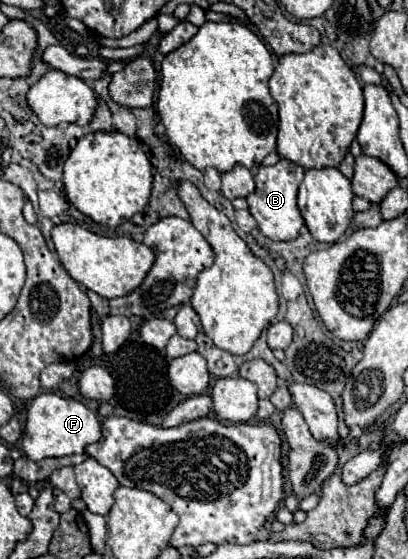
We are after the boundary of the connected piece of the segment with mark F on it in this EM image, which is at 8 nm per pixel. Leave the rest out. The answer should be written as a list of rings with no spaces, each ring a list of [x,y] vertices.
[[[41,392],[27,410],[21,446],[27,458],[43,460],[43,458],[61,458],[69,454],[83,454],[85,446],[99,442],[99,438],[101,438],[101,424],[93,410],[89,410],[85,404],[73,398],[65,398],[53,392]]]

